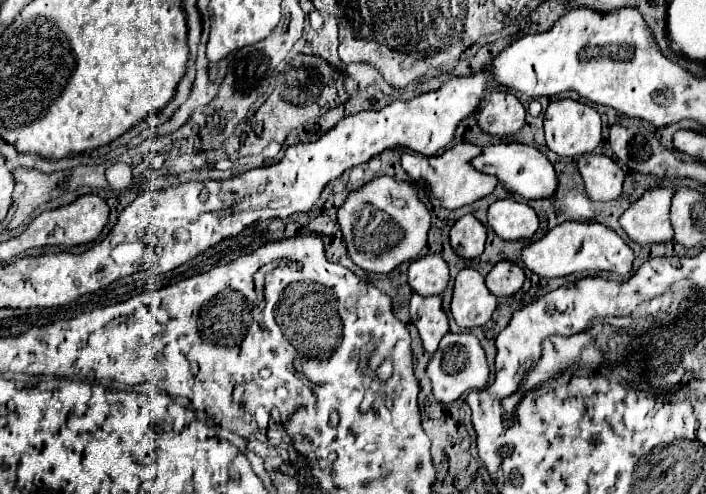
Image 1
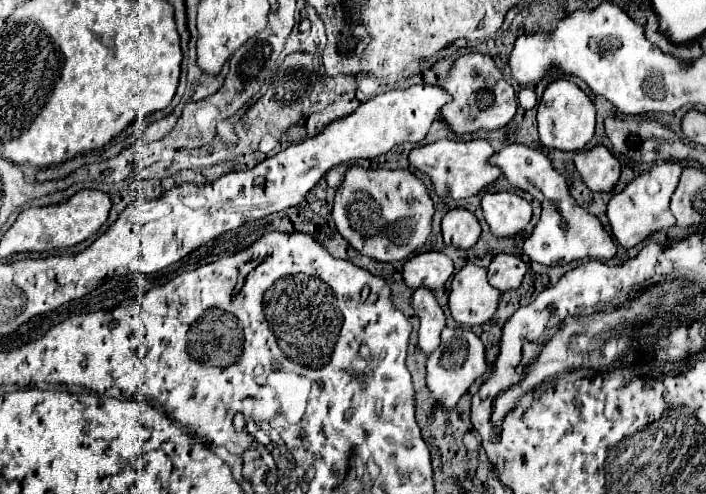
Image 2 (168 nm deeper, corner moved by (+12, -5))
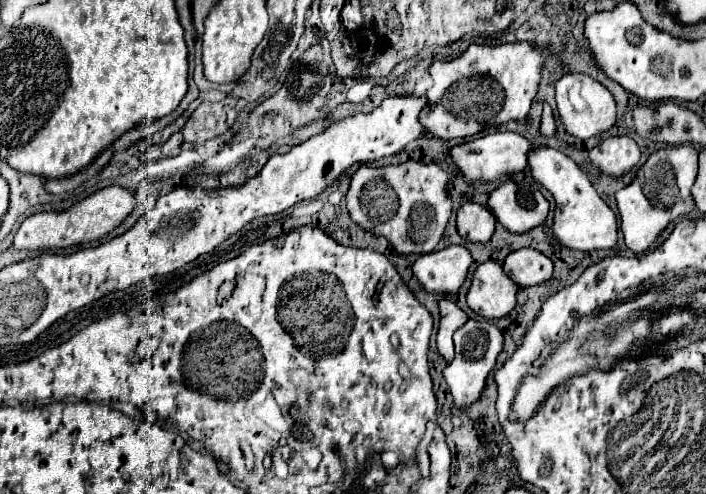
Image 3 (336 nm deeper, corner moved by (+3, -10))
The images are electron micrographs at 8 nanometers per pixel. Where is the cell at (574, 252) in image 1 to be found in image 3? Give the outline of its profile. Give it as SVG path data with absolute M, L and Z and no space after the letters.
M535 148L527 154L527 168L533 180L547 188L555 200L553 236L561 248L593 252L617 246L617 220L613 210L599 198L587 174L571 158L553 148Z

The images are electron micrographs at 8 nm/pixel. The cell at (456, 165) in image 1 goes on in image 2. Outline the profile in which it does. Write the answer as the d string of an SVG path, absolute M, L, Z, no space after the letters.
M440 139L440 141L428 143L428 145L420 145L420 147L412 149L410 167L418 169L418 167L426 167L428 165L428 167L440 169L444 175L452 175L450 199L466 199L470 195L480 193L482 189L486 189L488 185L492 185L500 177L500 169L494 167L492 163L488 163L488 159L492 155L494 155L494 147L486 139L472 139L472 141Z

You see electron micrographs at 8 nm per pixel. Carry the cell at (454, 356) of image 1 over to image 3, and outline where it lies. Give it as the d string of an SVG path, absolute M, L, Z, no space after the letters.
M471 318L467 320L453 336L455 340L455 358L449 362L449 366L443 370L443 378L449 386L449 392L453 396L453 404L457 408L467 408L475 400L479 400L481 390L485 386L487 374L495 368L497 356L503 348L503 336L495 324L491 324L485 318Z

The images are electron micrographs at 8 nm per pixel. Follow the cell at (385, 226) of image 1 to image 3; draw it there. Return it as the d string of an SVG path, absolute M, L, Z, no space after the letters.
M413 160L399 166L361 166L349 184L347 210L365 232L385 236L397 254L429 254L439 244L451 216L447 180L447 172L439 166Z

